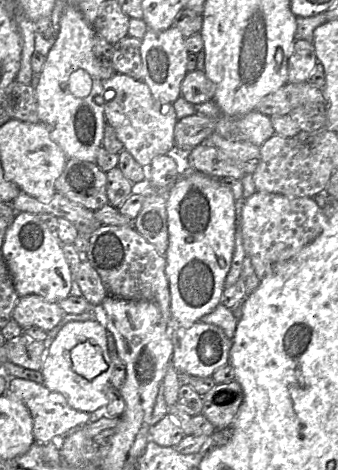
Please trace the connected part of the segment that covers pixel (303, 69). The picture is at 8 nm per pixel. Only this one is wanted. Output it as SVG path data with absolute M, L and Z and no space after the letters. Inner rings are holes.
M295 40L293 52L288 60L288 83L310 81L310 76L318 63L313 42Z

